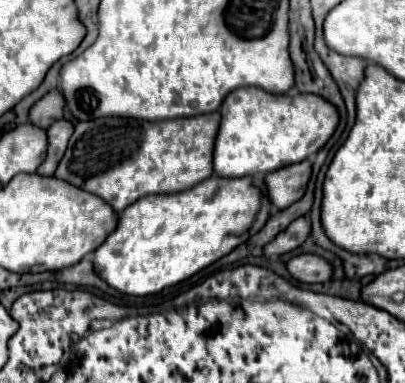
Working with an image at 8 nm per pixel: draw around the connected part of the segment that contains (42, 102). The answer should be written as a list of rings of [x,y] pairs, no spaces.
[[[53,89],[47,95],[43,95],[31,107],[29,119],[31,119],[31,123],[47,129],[55,119],[61,119],[63,117],[63,111],[65,111],[65,97],[61,95],[61,91]]]

